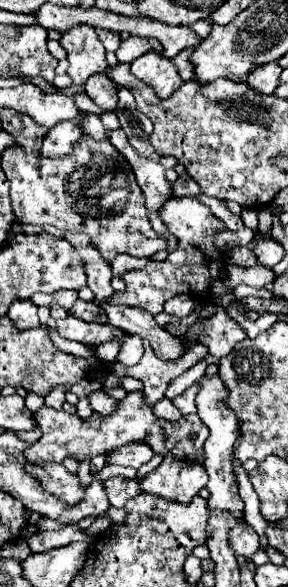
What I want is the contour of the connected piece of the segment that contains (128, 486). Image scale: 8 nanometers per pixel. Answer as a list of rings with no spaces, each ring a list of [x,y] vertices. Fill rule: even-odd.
[[[110,477],[104,481],[104,491],[112,507],[124,507],[124,503],[140,493],[140,483],[124,477]]]

